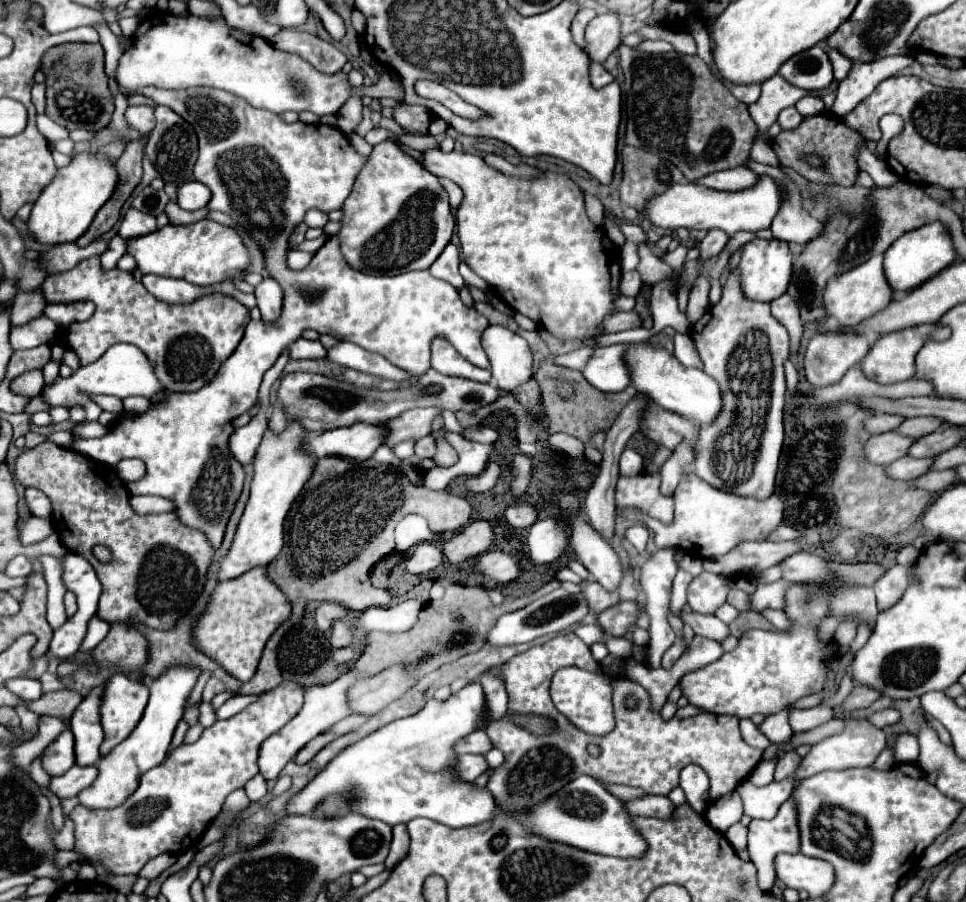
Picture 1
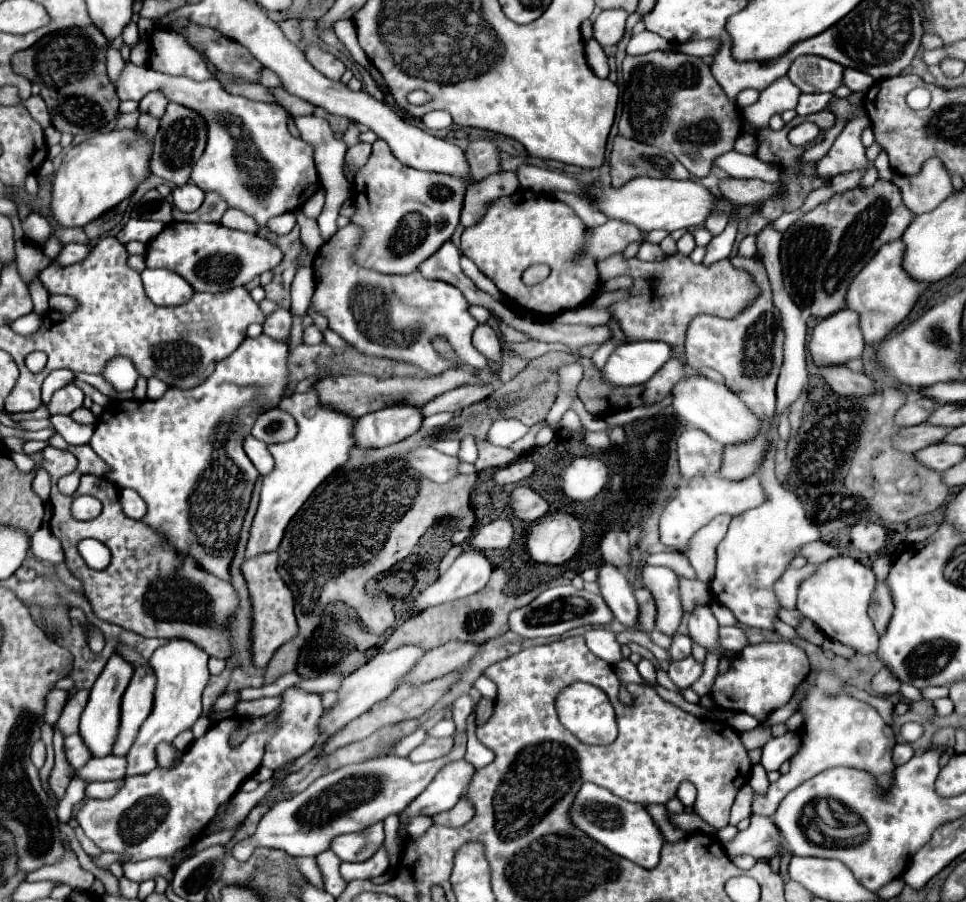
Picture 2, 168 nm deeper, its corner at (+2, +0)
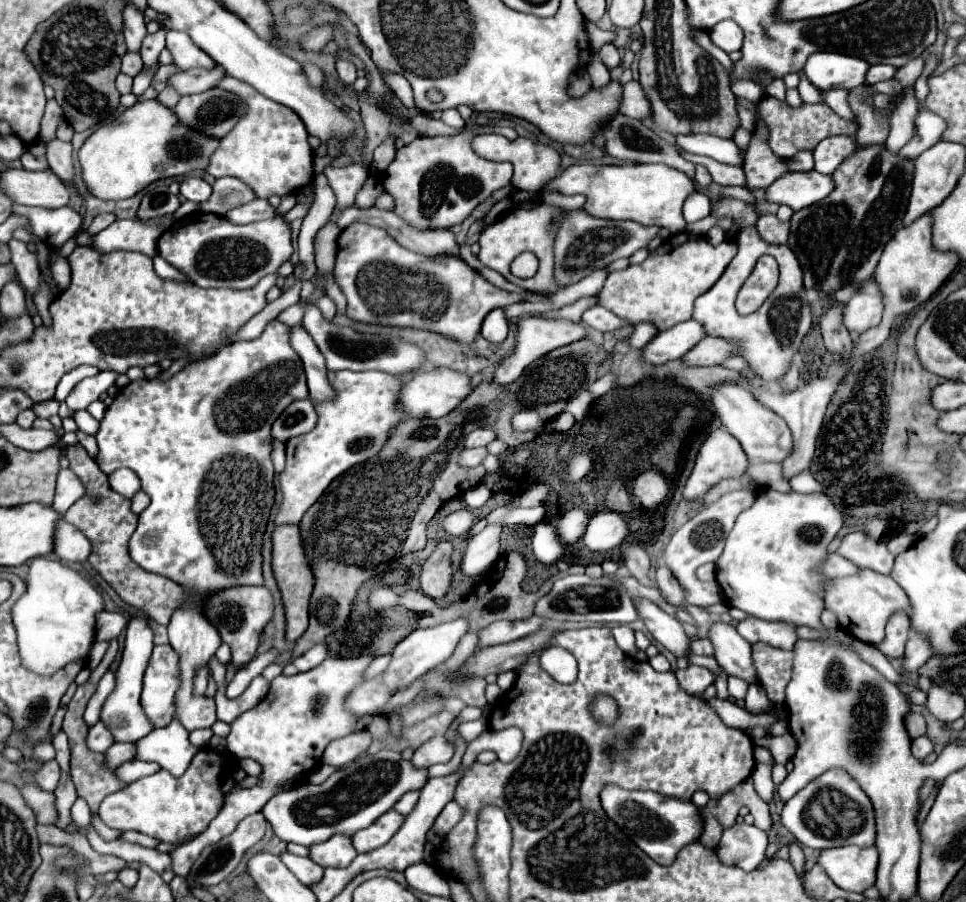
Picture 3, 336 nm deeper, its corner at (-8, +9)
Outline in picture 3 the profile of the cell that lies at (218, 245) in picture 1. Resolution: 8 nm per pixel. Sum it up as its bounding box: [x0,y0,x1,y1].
[157,196,295,288]

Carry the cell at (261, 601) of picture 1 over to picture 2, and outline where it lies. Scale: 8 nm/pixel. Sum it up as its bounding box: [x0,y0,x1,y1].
[243,553,297,667]

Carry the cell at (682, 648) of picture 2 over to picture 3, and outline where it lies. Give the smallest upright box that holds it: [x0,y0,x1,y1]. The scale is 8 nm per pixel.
[691,638,713,656]

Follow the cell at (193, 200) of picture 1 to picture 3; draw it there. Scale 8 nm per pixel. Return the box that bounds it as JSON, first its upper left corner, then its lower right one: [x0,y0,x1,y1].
[181,176,211,202]

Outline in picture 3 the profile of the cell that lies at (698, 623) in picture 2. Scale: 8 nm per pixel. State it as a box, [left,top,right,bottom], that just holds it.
[709,622,757,684]

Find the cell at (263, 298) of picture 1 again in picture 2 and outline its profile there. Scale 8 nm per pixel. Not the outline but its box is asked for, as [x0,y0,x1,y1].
[263,307,291,343]

